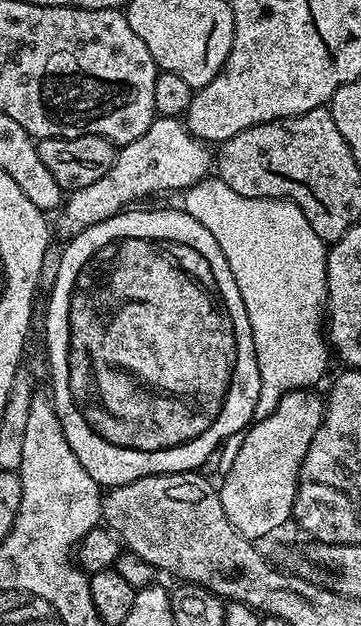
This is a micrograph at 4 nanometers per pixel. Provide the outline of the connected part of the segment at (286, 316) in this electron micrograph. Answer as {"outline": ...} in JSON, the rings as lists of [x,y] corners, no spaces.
{"outline":[[[218,177],[201,179],[187,188],[182,198],[183,211],[194,217],[194,221],[206,225],[214,241],[218,241],[218,249],[222,249],[230,265],[230,273],[234,273],[234,281],[238,281],[246,313],[250,317],[260,374],[260,396],[258,405],[254,405],[254,416],[263,417],[274,413],[274,409],[278,409],[278,401],[282,401],[286,393],[315,388],[315,383],[328,371],[330,347],[322,330],[322,316],[326,311],[328,297],[326,244],[318,237],[318,233],[314,233],[314,229],[310,229],[310,221],[306,221],[302,209],[298,209],[298,205],[289,199],[242,197]]]}

